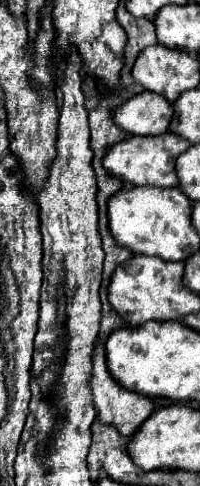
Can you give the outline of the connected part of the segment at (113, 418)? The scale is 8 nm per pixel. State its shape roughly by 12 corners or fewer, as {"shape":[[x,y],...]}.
{"shape":[[94,349],[92,393],[100,421],[128,438],[156,409],[124,389]]}

